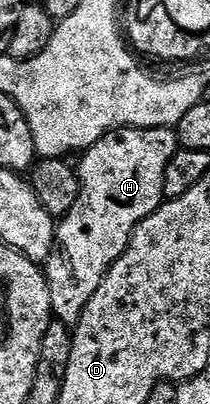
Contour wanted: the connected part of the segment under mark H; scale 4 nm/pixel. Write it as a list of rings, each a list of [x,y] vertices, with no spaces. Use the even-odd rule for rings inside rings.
[[[115,128],[103,140],[97,140],[81,153],[82,161],[76,164],[80,198],[76,198],[76,206],[72,206],[72,210],[57,221],[54,251],[44,265],[52,313],[61,323],[67,326],[78,323],[92,294],[100,290],[100,282],[104,282],[108,270],[125,254],[136,226],[162,207],[164,170],[168,170],[168,162],[179,151],[178,134],[174,128]]]

